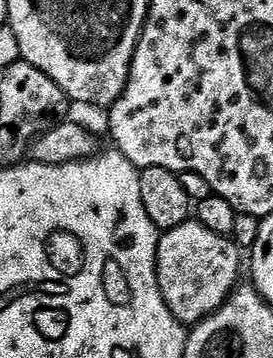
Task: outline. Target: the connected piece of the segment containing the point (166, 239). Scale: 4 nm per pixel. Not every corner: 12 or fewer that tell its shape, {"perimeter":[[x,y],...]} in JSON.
{"perimeter":[[195,219],[160,236],[161,295],[198,325],[241,281],[241,249]]}

